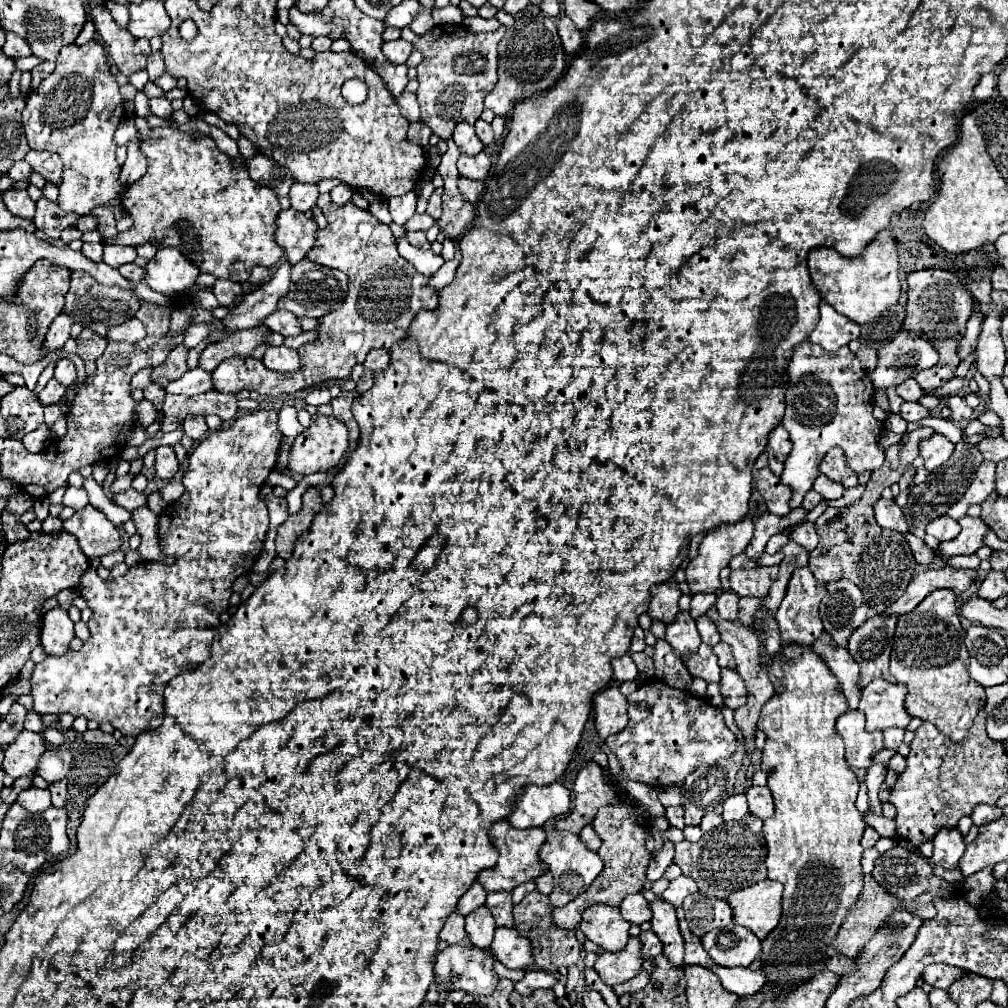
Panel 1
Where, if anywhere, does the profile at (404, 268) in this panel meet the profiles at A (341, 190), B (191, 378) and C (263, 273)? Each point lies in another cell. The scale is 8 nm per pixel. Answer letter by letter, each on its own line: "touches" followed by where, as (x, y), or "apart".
A: touches (340, 204)
B: touches (212, 380)
C: apart

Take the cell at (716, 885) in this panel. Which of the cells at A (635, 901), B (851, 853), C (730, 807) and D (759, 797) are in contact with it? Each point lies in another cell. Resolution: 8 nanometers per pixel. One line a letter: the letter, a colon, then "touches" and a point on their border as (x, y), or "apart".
A: apart
B: touches (765, 860)
C: touches (737, 820)
D: touches (756, 816)

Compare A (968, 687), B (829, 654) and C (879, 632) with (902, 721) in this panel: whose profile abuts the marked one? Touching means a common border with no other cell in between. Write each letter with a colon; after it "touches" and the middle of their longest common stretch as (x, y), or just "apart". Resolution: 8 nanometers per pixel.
A: touches (904, 698)
B: touches (860, 697)
C: touches (883, 679)

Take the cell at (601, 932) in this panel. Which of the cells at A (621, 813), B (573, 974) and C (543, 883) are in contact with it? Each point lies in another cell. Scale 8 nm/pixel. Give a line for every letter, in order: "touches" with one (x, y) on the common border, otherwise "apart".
A: touches (591, 905)
B: apart
C: apart

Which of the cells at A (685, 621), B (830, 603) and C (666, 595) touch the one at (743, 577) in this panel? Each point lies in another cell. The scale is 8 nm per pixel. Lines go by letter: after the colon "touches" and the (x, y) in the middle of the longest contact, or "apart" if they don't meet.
A: apart
B: apart
C: apart

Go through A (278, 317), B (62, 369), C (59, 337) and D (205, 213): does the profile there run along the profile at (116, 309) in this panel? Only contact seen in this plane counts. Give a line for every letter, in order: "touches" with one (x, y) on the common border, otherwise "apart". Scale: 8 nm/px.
A: apart
B: apart
C: touches (69, 315)
D: apart

